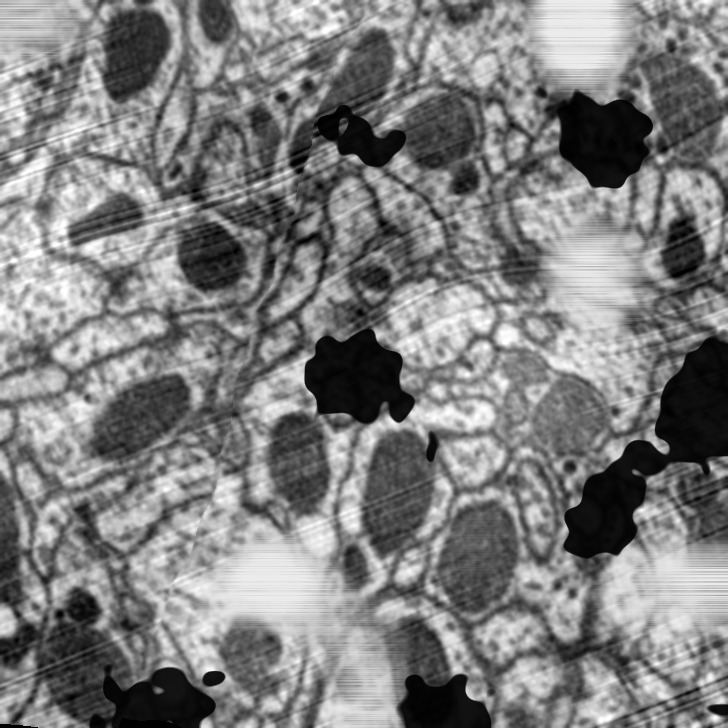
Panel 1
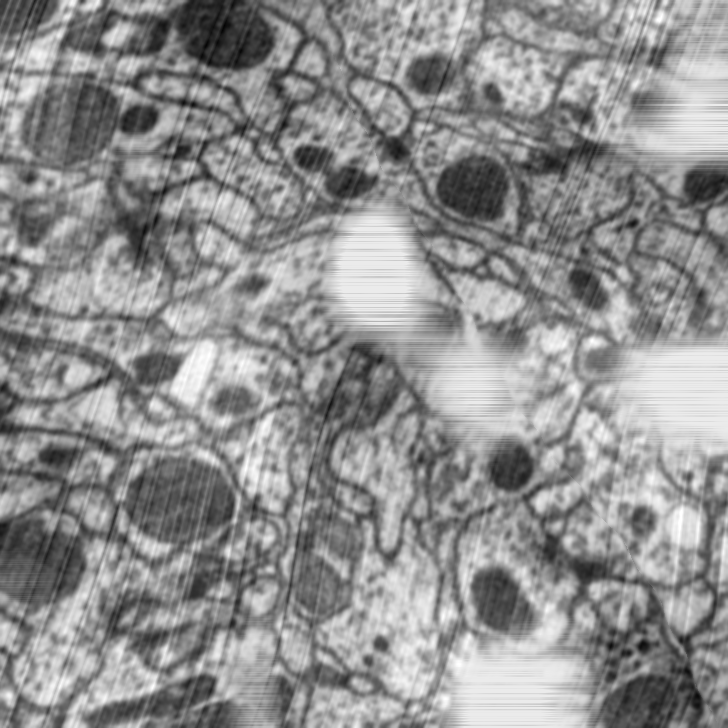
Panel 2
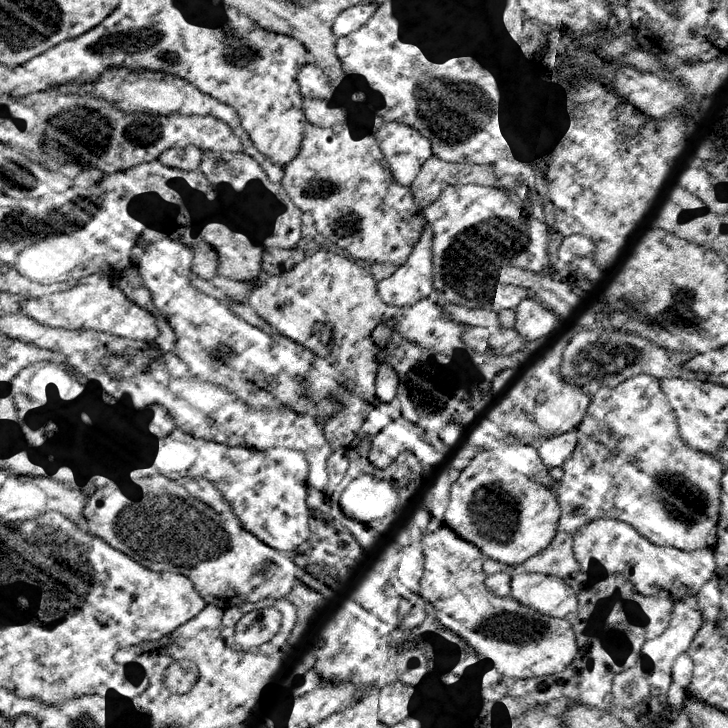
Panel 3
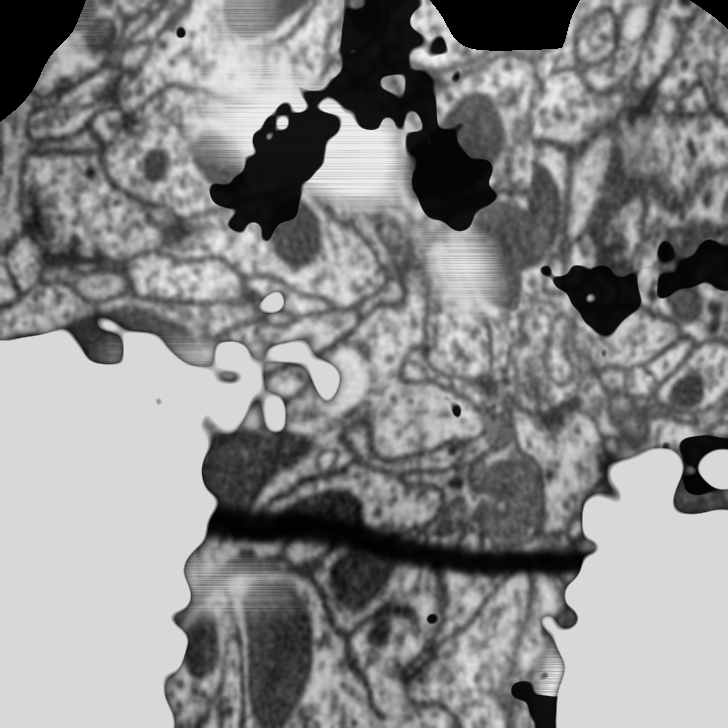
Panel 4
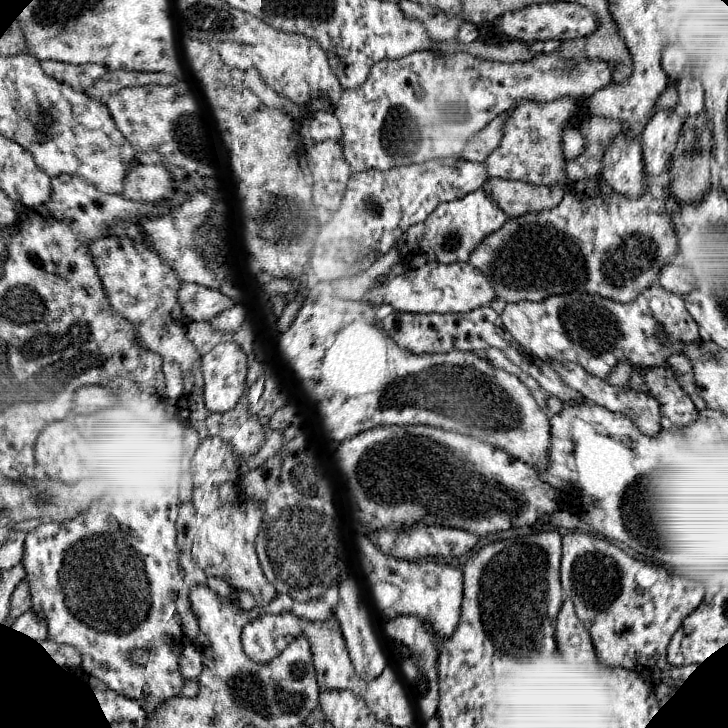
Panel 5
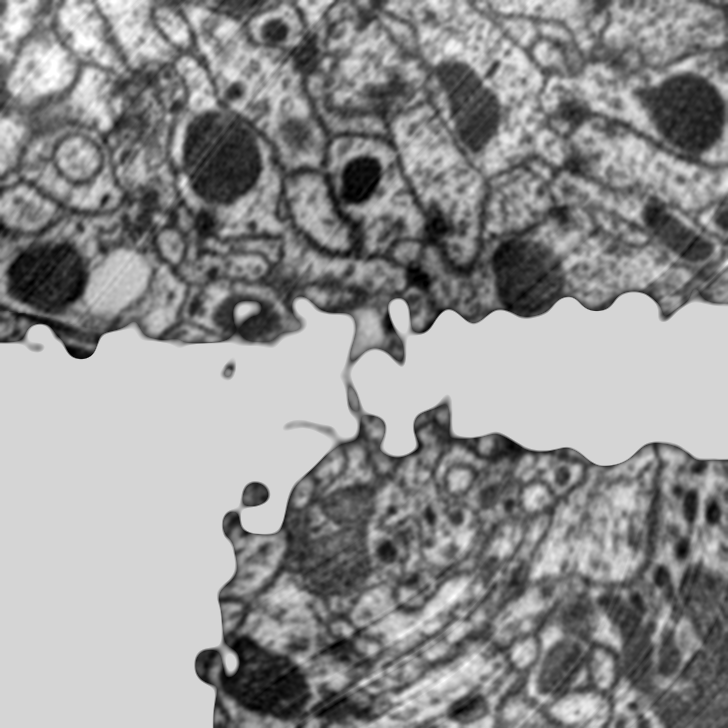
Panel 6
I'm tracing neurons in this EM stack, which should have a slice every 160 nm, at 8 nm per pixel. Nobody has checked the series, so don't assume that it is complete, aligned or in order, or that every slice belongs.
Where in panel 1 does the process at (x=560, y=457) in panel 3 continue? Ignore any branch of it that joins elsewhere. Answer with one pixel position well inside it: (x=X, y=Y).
(x=496, y=123)

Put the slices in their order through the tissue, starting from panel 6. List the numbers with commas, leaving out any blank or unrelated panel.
6, 5, 4, 1, 2, 3

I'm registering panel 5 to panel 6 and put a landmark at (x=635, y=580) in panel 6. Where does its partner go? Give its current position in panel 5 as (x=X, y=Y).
(x=82, y=332)

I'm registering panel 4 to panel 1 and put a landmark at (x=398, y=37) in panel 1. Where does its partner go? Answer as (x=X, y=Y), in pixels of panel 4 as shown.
(x=500, y=125)

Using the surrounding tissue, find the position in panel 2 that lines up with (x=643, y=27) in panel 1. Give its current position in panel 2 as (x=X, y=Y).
(x=684, y=627)

